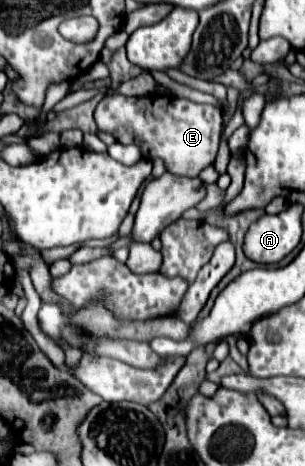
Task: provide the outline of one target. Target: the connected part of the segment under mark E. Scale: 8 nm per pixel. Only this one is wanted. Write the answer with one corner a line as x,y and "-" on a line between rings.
124,94
104,96
94,112
100,130
114,134
118,142
136,144
144,158
162,158
166,170
178,176
198,176
210,166
218,154
218,140
222,132
222,110
210,104
196,104
186,98
160,98
158,94
130,98

